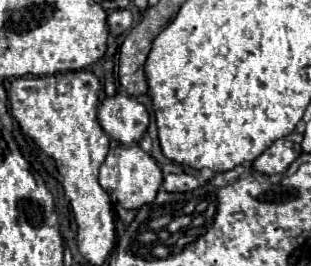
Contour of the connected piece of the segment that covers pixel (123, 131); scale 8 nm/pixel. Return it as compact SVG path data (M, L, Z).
M126 93L106 97L98 109L98 121L106 135L122 145L140 143L148 129L148 111Z

